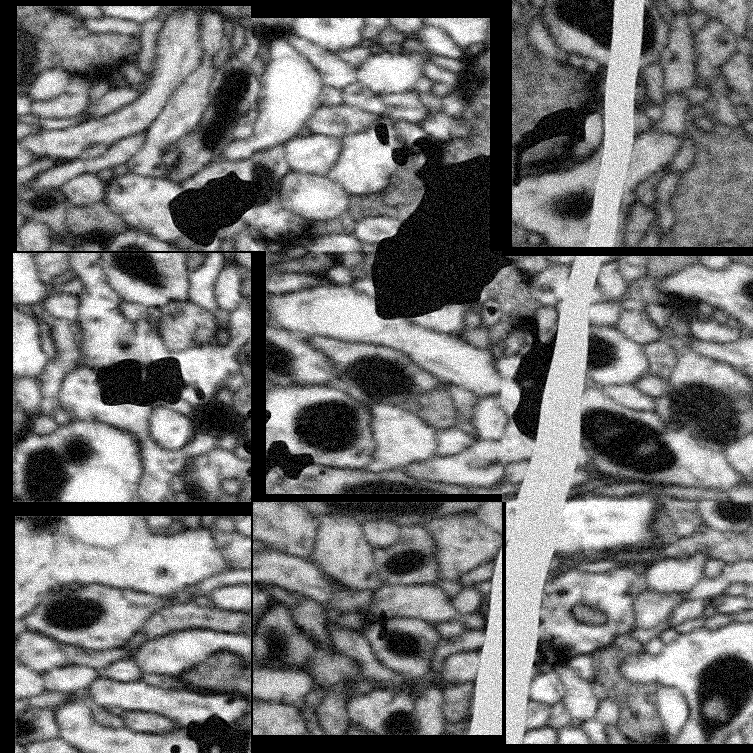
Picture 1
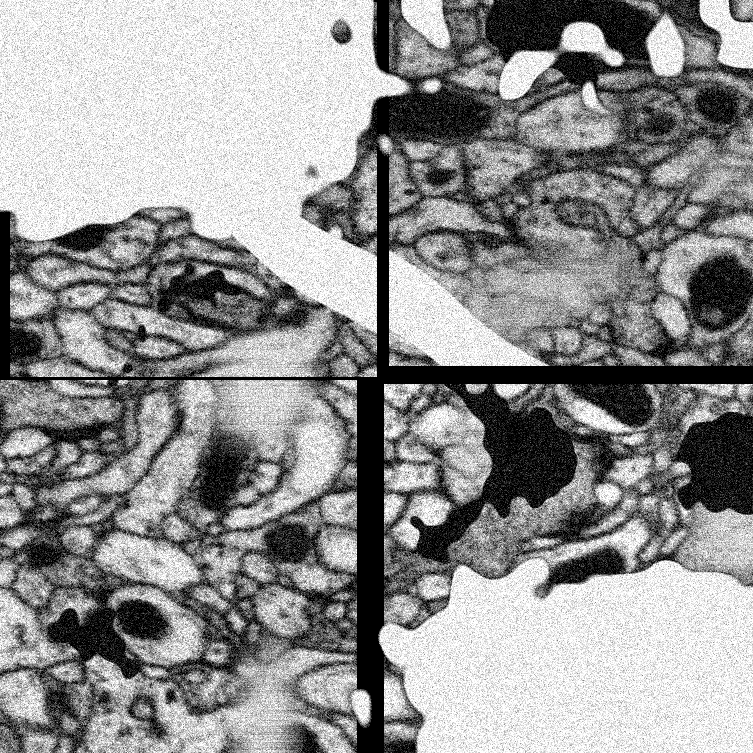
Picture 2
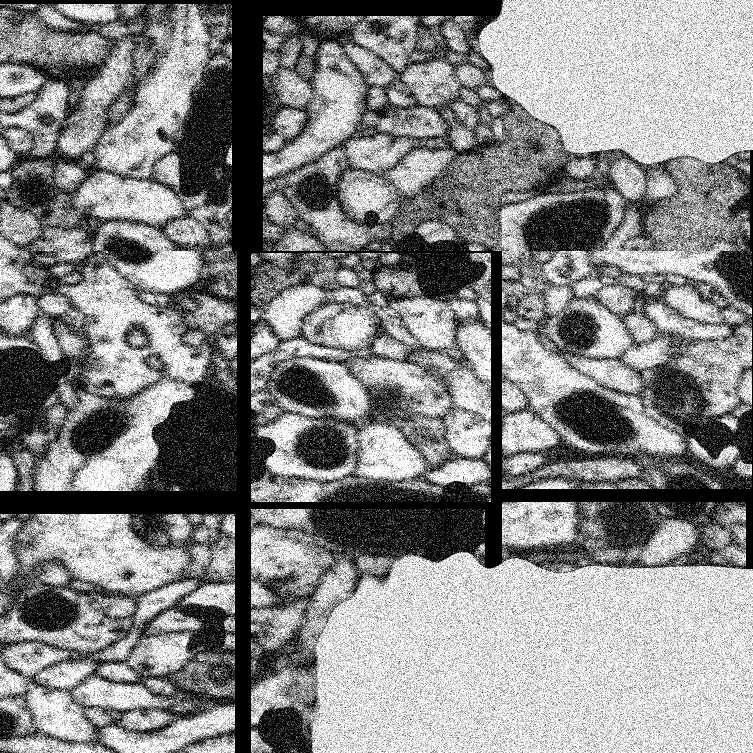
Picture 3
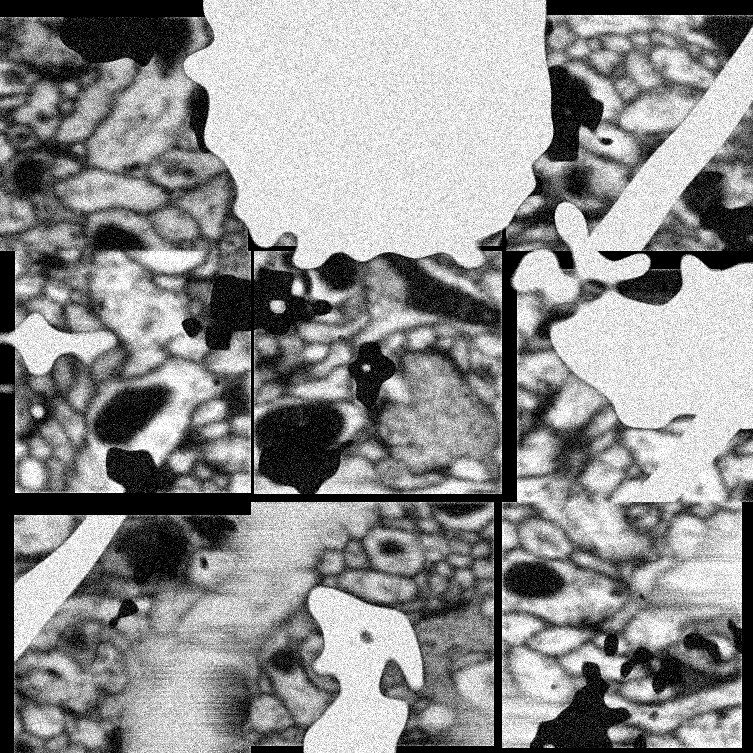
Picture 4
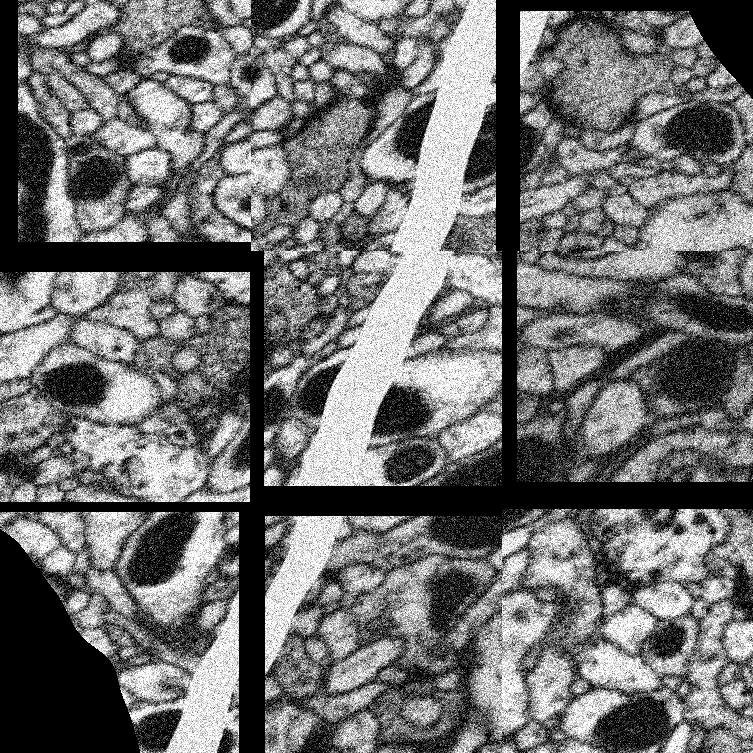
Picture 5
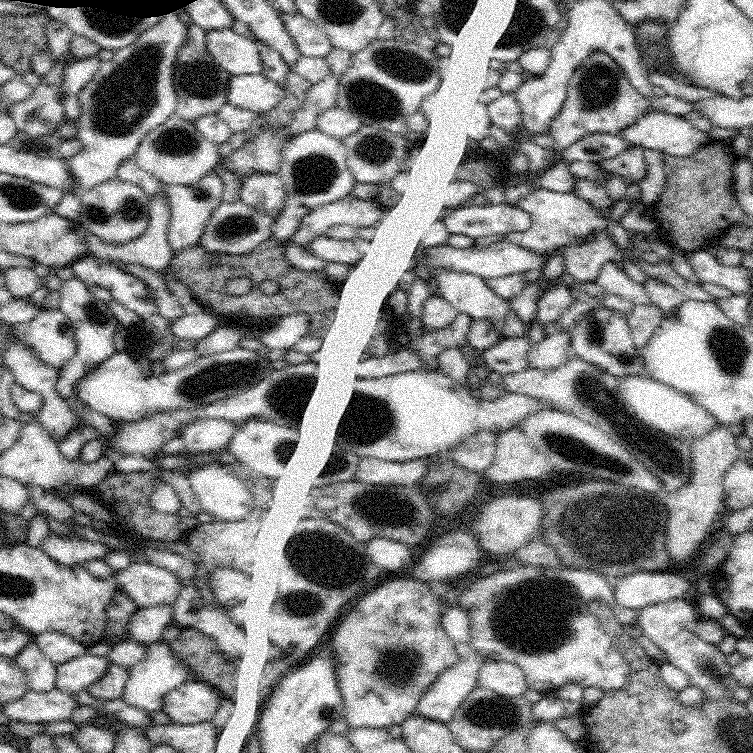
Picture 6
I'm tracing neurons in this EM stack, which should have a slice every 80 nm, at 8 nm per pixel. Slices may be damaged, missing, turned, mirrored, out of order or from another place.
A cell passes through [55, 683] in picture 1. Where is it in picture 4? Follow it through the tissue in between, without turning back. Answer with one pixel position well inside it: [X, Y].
[555, 642]

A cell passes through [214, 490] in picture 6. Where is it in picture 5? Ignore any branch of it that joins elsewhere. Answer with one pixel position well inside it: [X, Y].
[360, 579]

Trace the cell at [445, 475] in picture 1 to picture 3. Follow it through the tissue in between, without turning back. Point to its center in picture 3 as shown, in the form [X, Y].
[462, 474]

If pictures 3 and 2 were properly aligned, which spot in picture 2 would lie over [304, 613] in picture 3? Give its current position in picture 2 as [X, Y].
[345, 204]

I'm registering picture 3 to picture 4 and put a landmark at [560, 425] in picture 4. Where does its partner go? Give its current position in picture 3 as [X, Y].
[289, 675]

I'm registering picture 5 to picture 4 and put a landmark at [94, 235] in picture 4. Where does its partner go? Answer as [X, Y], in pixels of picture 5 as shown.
[55, 391]

